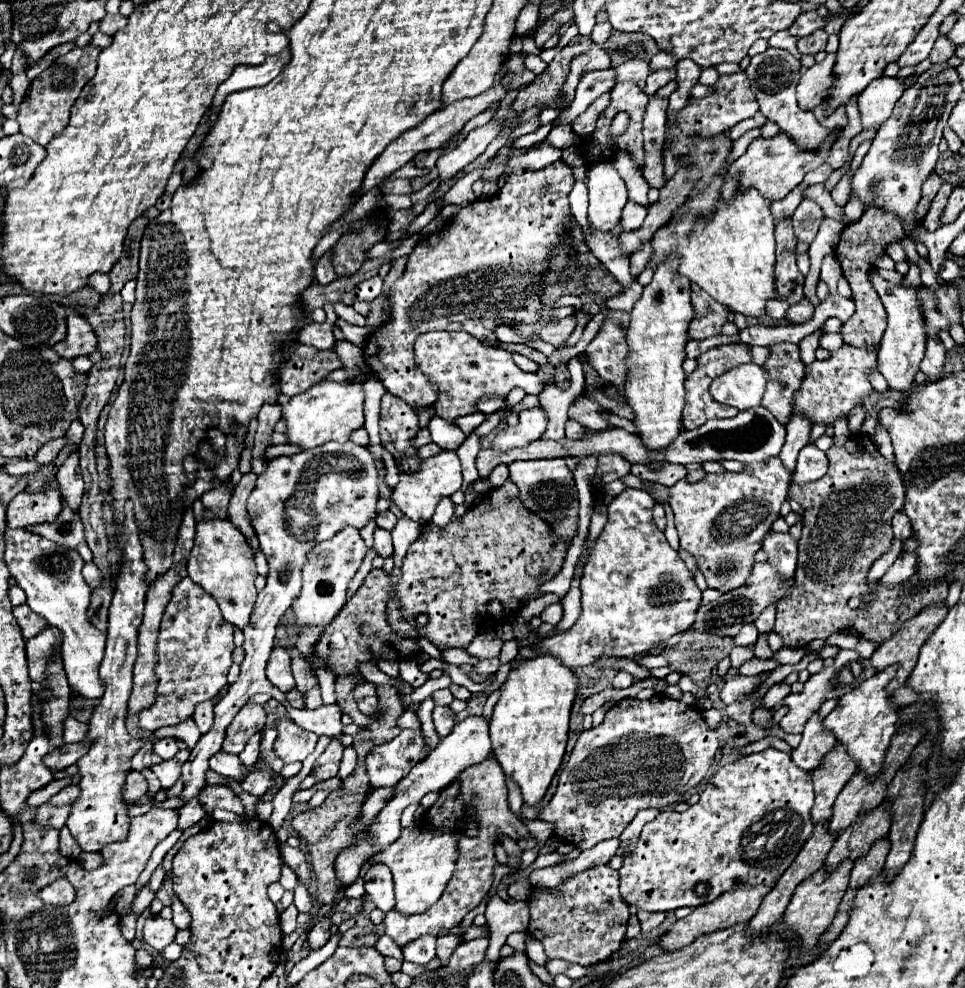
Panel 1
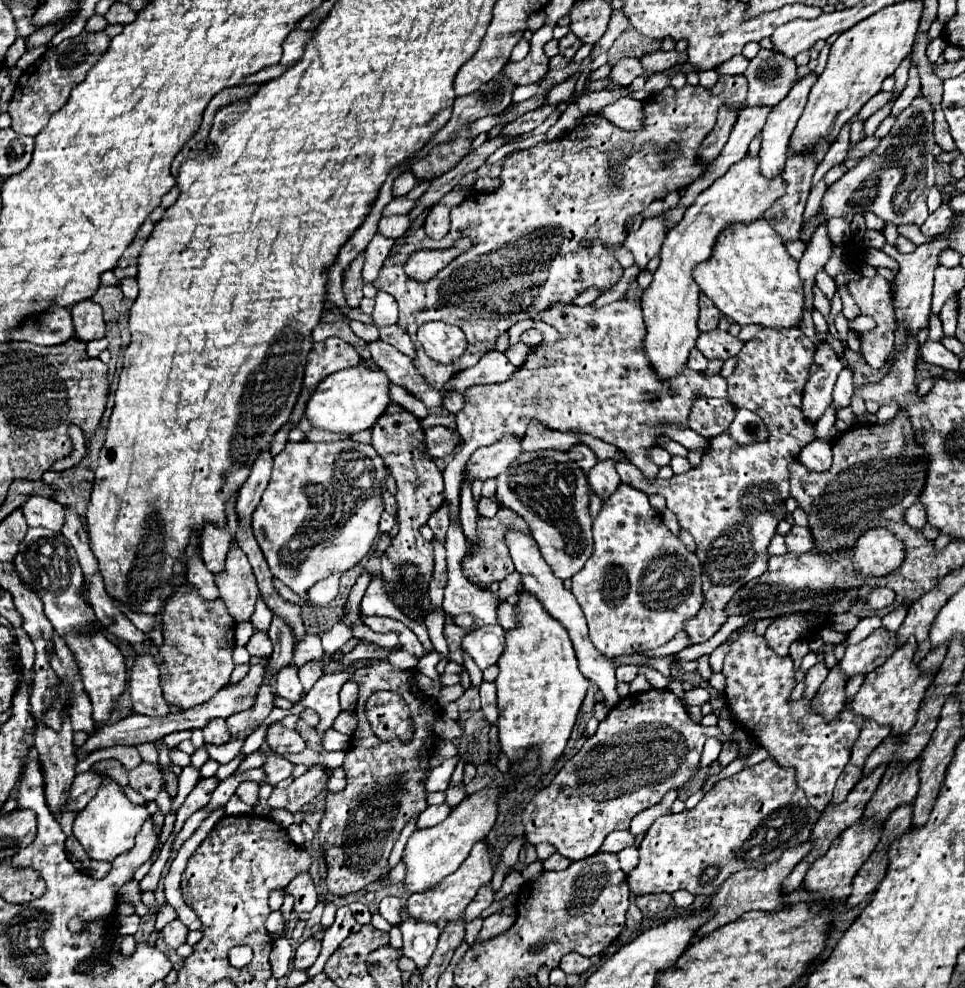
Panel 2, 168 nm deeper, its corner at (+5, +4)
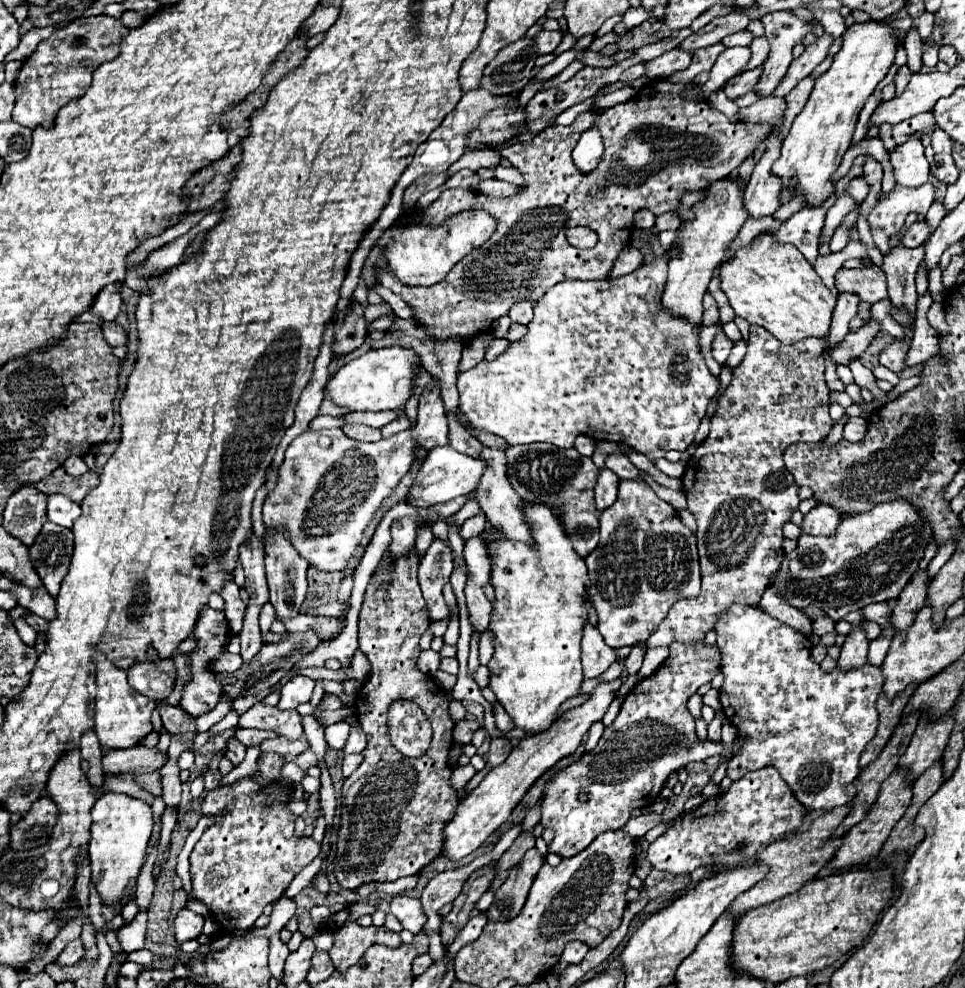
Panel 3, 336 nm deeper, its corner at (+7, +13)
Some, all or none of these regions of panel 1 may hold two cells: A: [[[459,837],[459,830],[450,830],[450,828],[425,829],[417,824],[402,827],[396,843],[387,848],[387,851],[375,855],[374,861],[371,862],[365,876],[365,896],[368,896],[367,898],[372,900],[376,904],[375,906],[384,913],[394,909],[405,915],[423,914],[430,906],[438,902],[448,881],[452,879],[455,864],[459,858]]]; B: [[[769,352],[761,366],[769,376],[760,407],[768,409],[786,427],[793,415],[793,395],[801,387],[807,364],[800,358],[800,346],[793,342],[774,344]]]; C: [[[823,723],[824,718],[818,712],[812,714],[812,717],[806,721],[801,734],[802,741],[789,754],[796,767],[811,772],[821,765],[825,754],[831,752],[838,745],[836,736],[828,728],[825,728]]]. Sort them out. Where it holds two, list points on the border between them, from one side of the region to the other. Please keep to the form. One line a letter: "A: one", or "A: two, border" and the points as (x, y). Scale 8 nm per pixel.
A: two, border (373, 861), (384, 863), (392, 874), (393, 908)
B: one
C: one

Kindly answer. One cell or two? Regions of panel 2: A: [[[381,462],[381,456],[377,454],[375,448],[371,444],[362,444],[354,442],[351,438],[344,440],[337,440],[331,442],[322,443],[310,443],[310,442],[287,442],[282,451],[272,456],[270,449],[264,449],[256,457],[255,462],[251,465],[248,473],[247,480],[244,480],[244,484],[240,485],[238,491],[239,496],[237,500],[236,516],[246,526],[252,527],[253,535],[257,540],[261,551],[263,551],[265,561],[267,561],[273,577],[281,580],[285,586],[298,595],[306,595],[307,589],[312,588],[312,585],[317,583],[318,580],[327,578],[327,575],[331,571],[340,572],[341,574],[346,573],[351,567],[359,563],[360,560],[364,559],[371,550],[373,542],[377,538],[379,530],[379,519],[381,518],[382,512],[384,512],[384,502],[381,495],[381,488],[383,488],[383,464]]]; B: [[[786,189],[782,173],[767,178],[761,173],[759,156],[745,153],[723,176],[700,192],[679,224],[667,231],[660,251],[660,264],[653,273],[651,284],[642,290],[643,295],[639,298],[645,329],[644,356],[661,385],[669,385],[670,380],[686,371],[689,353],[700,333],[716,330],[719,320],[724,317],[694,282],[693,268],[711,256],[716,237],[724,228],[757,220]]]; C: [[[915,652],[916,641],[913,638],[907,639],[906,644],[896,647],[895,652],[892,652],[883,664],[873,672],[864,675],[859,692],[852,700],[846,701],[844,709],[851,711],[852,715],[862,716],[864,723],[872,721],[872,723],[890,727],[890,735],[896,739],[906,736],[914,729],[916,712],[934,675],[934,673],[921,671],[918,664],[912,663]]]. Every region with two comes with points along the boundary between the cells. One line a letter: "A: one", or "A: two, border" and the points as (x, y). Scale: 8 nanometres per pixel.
A: two, border (274, 457), (266, 488), (251, 512), (251, 525)
B: two, border (701, 293), (697, 299), (699, 313), (696, 322), (697, 329), (700, 332)
C: one

